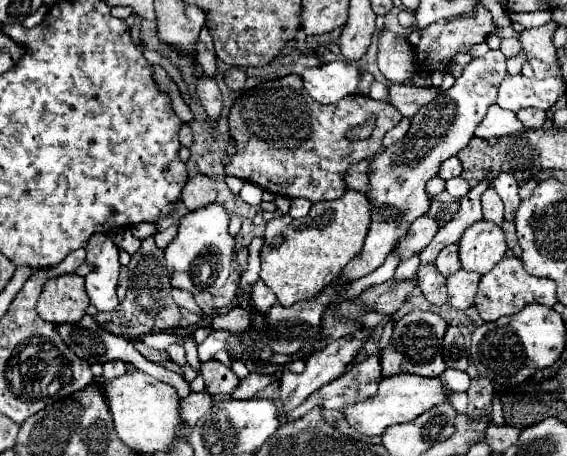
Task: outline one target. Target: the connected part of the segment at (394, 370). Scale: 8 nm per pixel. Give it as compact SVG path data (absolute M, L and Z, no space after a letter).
M432 311L408 313L394 323L394 333L390 343L380 351L382 377L392 377L398 373L418 373L426 377L438 377L444 373L446 363L442 359L442 339L446 333L446 321Z

